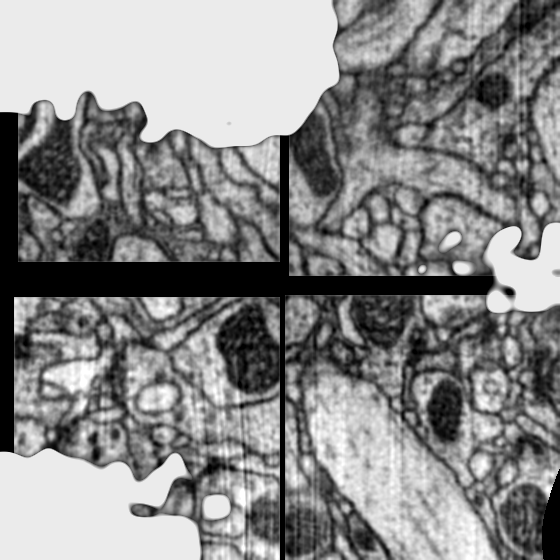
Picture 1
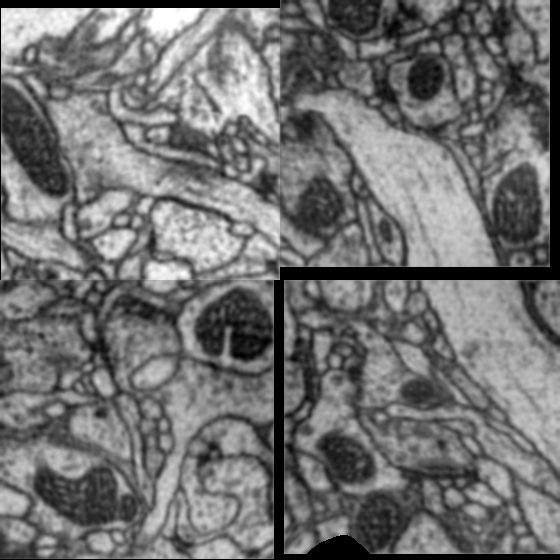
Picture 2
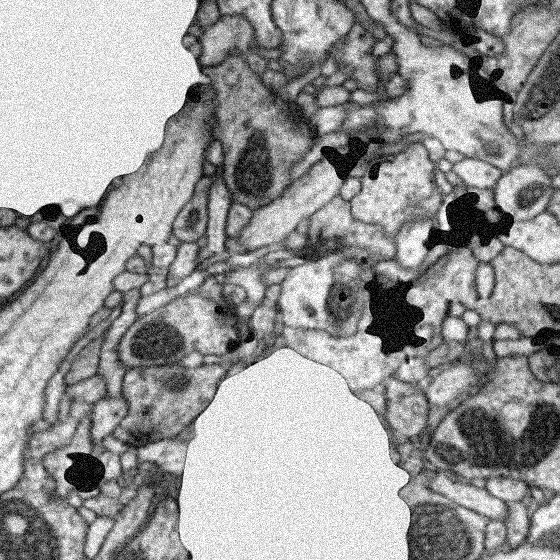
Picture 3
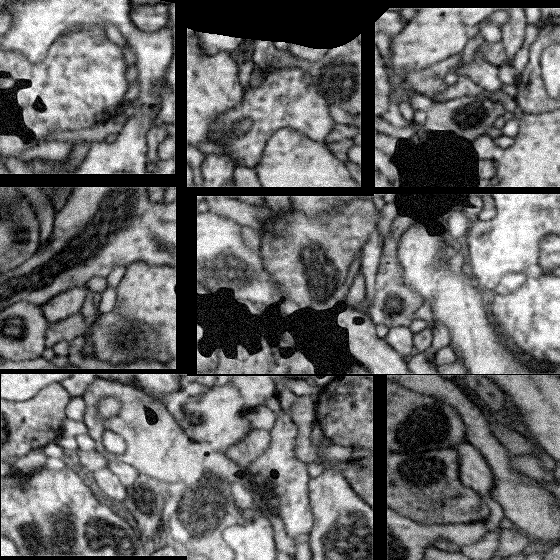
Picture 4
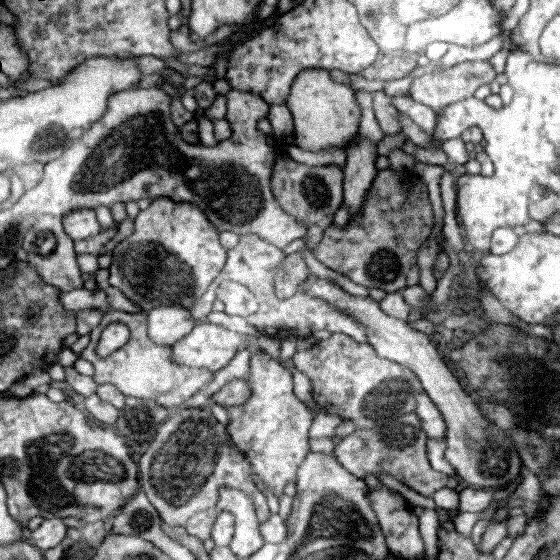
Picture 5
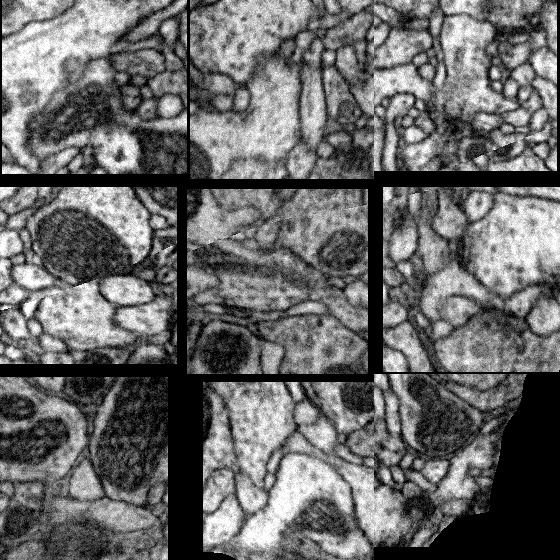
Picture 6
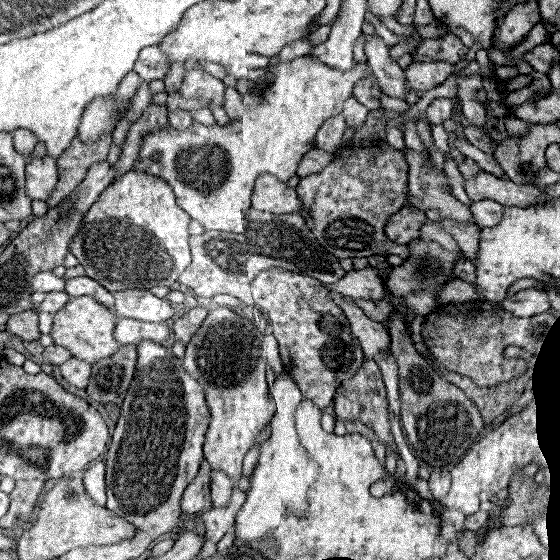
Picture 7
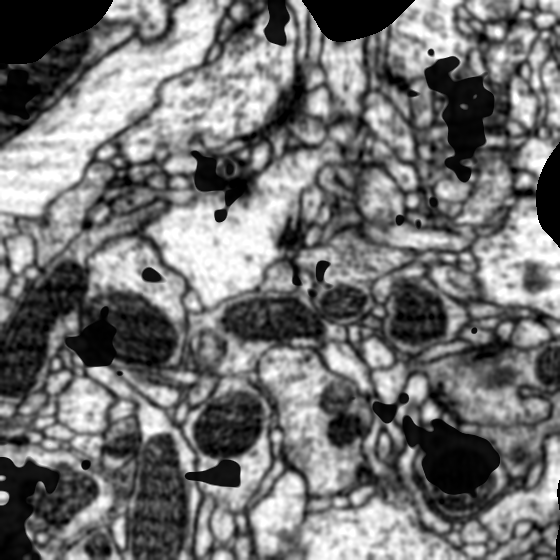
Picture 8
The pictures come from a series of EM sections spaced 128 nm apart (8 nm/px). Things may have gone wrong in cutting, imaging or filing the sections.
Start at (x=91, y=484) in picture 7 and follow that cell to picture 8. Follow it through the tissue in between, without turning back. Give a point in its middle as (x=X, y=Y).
(x=118, y=529)

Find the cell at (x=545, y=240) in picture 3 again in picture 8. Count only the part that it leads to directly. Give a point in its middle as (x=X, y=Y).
(x=160, y=517)

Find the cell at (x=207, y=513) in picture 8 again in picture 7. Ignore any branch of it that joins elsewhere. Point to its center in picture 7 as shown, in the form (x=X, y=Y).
(x=197, y=499)

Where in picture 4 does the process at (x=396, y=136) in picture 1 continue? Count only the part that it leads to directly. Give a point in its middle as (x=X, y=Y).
(x=155, y=192)

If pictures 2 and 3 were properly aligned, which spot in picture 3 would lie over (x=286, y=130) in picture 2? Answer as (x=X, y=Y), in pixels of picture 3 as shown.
(x=281, y=102)

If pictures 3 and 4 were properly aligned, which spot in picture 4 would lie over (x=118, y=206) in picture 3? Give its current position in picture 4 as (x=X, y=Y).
(x=464, y=269)

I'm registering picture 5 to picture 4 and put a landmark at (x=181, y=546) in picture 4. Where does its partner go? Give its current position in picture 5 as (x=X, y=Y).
(x=158, y=504)

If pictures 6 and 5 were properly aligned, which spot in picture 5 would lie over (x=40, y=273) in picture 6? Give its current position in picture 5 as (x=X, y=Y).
(x=115, y=305)

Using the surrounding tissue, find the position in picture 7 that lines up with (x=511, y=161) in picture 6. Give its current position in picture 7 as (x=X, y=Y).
(x=537, y=189)

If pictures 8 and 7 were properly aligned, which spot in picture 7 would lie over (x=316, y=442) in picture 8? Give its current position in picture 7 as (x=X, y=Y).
(x=310, y=357)

